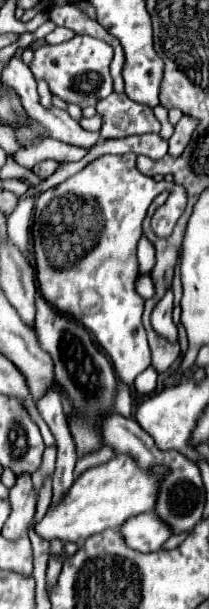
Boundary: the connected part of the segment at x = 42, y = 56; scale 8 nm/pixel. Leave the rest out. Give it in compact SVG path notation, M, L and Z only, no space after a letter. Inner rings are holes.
M75 36L69 42L51 46L43 44L35 50L31 70L35 78L45 78L49 90L57 94L63 102L77 104L79 108L95 106L99 100L107 98L113 92L113 80L109 74L109 64L113 58L113 48L103 40L91 36Z

